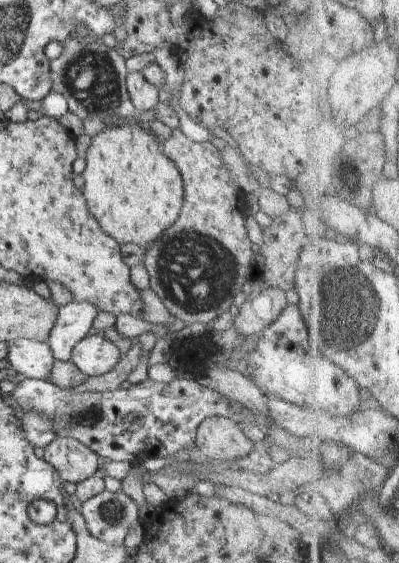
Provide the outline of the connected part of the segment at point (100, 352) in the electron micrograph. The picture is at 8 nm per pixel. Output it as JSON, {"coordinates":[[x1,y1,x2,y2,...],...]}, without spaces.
{"coordinates":[[92,334,76,343,72,349,71,361,89,377,110,372,121,357,120,350,109,339]]}

